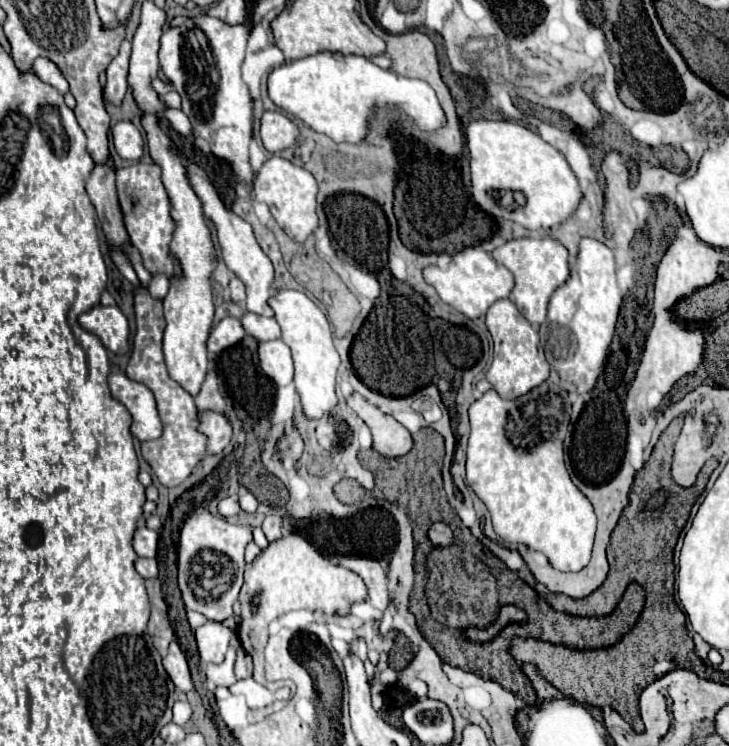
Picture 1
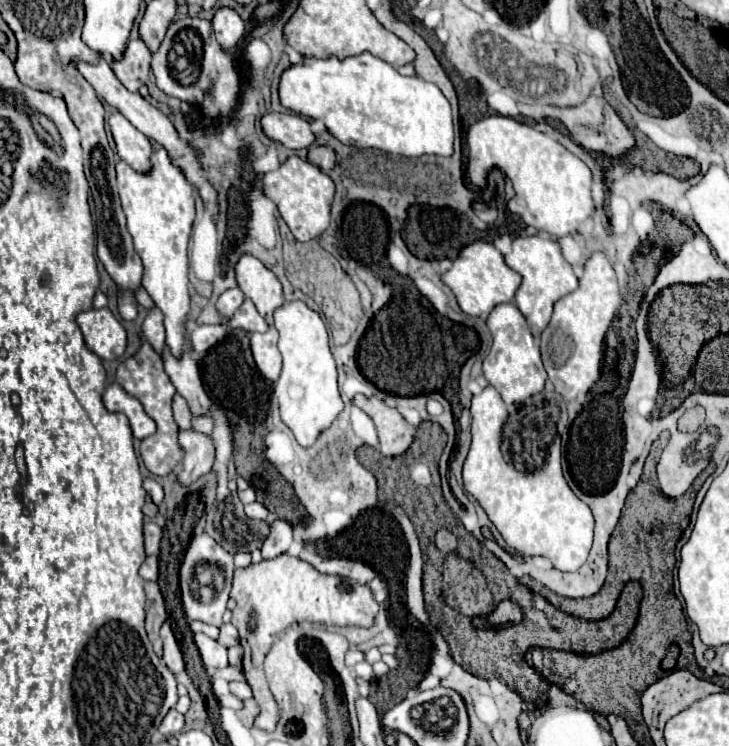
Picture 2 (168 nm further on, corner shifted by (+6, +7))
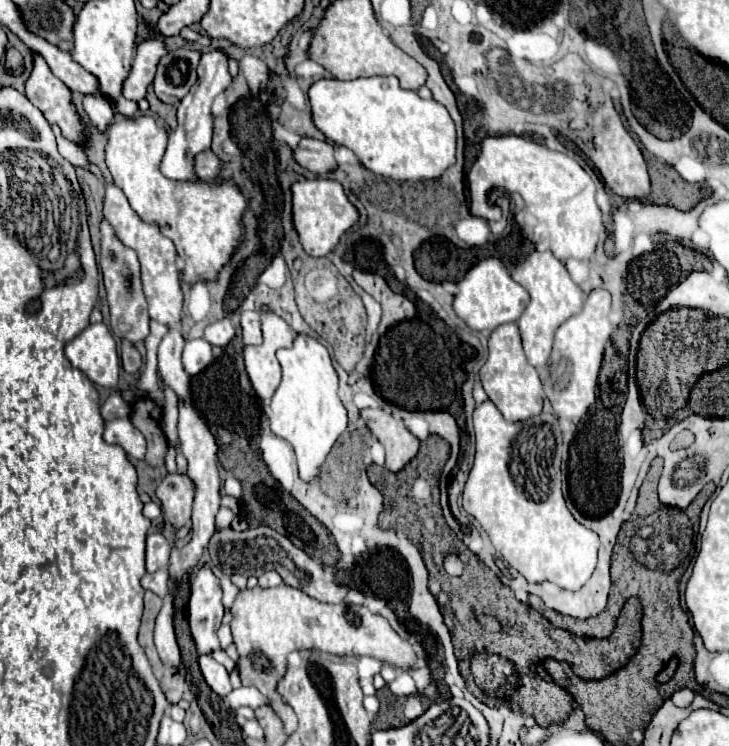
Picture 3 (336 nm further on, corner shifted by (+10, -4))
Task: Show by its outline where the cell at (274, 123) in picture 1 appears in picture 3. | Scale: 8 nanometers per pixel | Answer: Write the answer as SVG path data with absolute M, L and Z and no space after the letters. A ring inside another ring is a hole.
M302 138L294 150L294 158L302 168L314 174L328 174L338 166L334 160L334 146L314 138Z

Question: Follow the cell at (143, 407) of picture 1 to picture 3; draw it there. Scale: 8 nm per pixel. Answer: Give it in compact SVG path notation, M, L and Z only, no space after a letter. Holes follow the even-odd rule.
M118 418L112 422L106 422L104 440L108 444L118 444L124 448L124 452L136 460L144 460L146 454L146 440L138 428L134 428L130 418Z

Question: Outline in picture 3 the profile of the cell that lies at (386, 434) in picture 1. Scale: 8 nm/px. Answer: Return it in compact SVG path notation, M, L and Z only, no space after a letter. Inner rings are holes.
M366 408L360 416L386 448L386 468L390 472L402 470L418 454L420 440L404 426L402 420L396 420L382 408Z

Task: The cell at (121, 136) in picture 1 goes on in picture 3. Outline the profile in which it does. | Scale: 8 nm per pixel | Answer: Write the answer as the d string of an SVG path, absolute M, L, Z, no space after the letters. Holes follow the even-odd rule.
M150 114L142 116L132 116L132 118L116 118L112 122L112 128L108 132L108 144L106 144L106 166L112 174L114 184L126 194L132 210L148 224L156 224L160 232L170 238L176 246L178 260L180 260L180 278L186 284L196 284L196 282L214 282L220 274L220 270L230 262L230 258L236 254L236 250L242 244L242 234L244 234L244 224L242 216L246 212L246 196L242 188L238 188L232 180L222 178L222 160L216 156L212 148L200 152L194 158L194 172L198 176L196 182L176 182L168 180L160 172L160 162L164 158L168 144L168 130L158 124L158 120Z

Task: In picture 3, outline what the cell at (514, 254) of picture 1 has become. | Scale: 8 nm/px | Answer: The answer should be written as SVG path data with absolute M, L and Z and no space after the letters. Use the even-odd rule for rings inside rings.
M548 250L532 252L520 266L512 270L512 278L530 294L530 304L524 310L522 318L518 320L524 352L534 368L542 368L550 358L556 328L582 310L584 292L572 282L566 266L560 260L556 260Z

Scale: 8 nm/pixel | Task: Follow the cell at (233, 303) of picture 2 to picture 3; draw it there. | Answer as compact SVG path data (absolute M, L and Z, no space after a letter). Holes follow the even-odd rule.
M230 316L206 326L206 330L204 330L204 340L218 348L224 348L232 338L234 338L234 326L230 322Z

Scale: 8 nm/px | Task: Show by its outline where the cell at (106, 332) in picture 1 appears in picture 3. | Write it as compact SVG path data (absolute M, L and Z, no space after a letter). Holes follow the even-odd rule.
M90 324L64 348L74 368L84 372L96 386L118 390L120 358L116 342L104 324Z

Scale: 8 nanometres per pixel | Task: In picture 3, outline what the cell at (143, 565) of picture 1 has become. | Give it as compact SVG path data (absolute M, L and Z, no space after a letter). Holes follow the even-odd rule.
M158 570L154 574L146 574L142 578L142 586L146 590L152 590L154 594L158 594L160 598L164 598L166 592L168 592L168 572L166 570Z

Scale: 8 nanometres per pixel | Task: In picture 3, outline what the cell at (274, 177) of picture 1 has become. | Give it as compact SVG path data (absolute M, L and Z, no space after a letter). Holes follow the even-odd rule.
M316 178L316 180L300 180L292 184L292 216L294 216L294 226L298 230L300 242L310 256L326 256L336 250L340 238L358 224L360 214L356 206L348 200L344 188L336 180L328 178Z

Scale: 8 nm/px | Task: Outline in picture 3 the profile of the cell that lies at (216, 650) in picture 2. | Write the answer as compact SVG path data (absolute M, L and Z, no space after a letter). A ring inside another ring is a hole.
M200 656L200 670L208 682L208 686L218 694L218 696L226 696L232 692L230 686L230 678L228 678L228 670L216 662L212 656Z

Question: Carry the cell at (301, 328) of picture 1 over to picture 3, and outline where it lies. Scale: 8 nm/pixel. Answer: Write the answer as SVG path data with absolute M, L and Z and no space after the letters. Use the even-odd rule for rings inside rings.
M296 336L294 346L280 350L276 356L282 366L282 382L270 404L270 430L292 444L300 478L312 482L348 424L346 410L338 398L338 374L326 346L310 336Z

